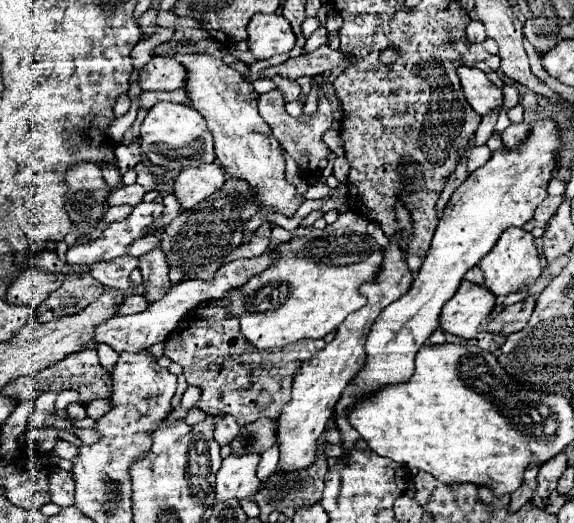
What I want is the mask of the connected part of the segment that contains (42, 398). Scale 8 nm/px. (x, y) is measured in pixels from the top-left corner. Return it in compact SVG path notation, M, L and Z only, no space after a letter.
M48 391L40 395L36 399L36 406L34 412L29 417L29 427L42 428L42 424L49 428L51 422L49 420L50 415L55 412L55 401L58 393L54 391Z

